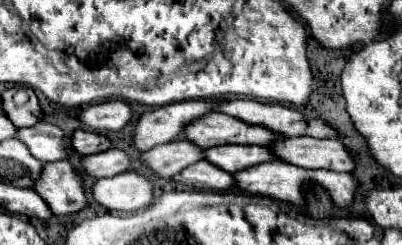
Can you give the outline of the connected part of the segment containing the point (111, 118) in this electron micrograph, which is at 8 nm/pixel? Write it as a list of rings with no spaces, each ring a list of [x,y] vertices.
[[[107,101],[83,109],[79,121],[91,131],[119,131],[131,121],[131,109],[123,101]]]

